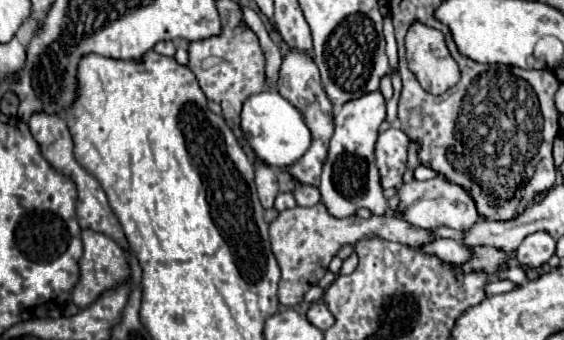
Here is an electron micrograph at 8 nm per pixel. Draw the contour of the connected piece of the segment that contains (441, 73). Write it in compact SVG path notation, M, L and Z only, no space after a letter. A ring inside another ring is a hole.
M412 24L408 34L406 34L406 58L408 58L408 66L414 72L414 76L418 78L420 86L430 92L430 94L444 94L448 88L452 88L458 78L460 78L460 70L458 64L452 60L446 44L444 44L444 36L442 32L422 26L422 24Z

